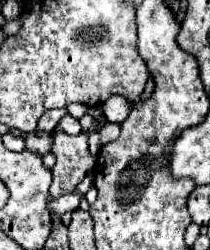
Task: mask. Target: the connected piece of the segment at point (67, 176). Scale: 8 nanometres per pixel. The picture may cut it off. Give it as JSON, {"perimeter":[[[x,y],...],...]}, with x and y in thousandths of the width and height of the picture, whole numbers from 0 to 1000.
{"perimeter":[[[257,520],[248,608],[267,616],[267,656],[248,672],[257,728],[238,744],[229,800],[352,768],[457,648],[457,632],[419,600],[419,552],[400,536],[324,544],[286,520]]]}

